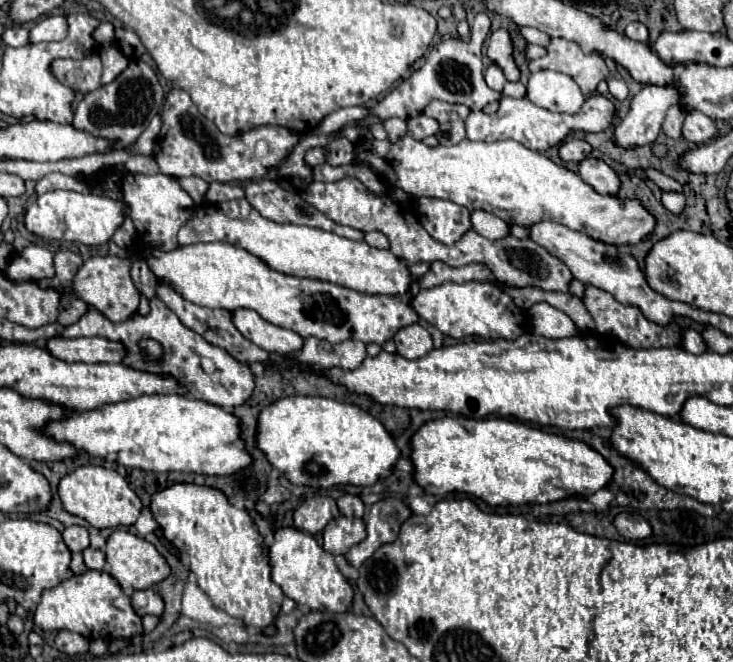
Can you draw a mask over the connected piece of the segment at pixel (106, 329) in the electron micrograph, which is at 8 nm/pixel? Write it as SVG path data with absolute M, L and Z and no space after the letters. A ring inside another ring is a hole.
M153 298L151 300L151 312L147 316L139 316L133 314L131 318L127 318L125 322L109 322L101 312L97 312L93 306L89 308L89 312L73 326L67 326L63 330L65 338L79 338L79 336L99 336L99 338L107 338L113 342L121 342L125 346L125 358L123 364L133 368L133 370L141 370L141 372L151 372L151 374L161 374L161 376L173 376L177 378L177 382L187 390L187 396L197 398L197 400L205 400L209 404L221 406L225 410L231 410L235 406L241 406L253 392L253 374L249 370L249 366L237 362L233 356L229 356L225 350L215 348L211 344L207 344L199 334L187 330L179 318L159 300ZM141 338L153 338L157 342L163 344L165 356L161 362L147 362L143 360L143 354L139 350L139 340ZM205 360L211 360L213 368L205 368Z

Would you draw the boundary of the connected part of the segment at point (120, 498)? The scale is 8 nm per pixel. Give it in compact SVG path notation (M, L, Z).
M79 466L67 476L61 478L57 486L59 498L63 508L87 520L95 528L117 528L117 526L131 526L139 512L141 512L141 500L137 494L129 488L123 476L119 476L115 470L107 470L101 466Z

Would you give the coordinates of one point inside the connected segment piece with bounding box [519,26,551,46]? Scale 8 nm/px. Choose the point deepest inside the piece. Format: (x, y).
(532, 35)

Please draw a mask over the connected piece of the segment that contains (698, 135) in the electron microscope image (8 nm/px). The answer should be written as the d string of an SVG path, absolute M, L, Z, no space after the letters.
M697 110L687 112L685 124L683 124L683 138L685 140L695 142L695 144L705 144L715 134L717 134L717 126L715 126L713 118L709 118Z

